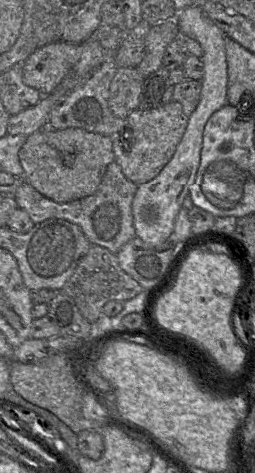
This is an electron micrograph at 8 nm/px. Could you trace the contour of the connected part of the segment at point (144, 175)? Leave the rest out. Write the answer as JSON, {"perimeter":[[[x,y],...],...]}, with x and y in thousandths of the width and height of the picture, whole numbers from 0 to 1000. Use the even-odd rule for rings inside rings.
{"perimeter":[[[667,214],[643,224],[522,233],[490,252],[490,268],[439,292],[447,340],[467,347],[498,378],[537,391],[608,376],[667,340],[729,275],[737,247],[702,216]]]}

